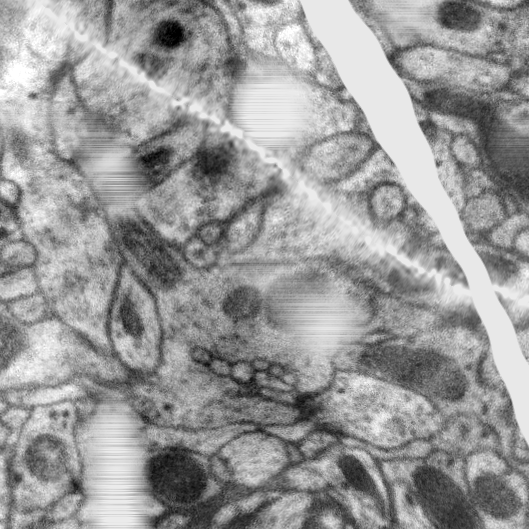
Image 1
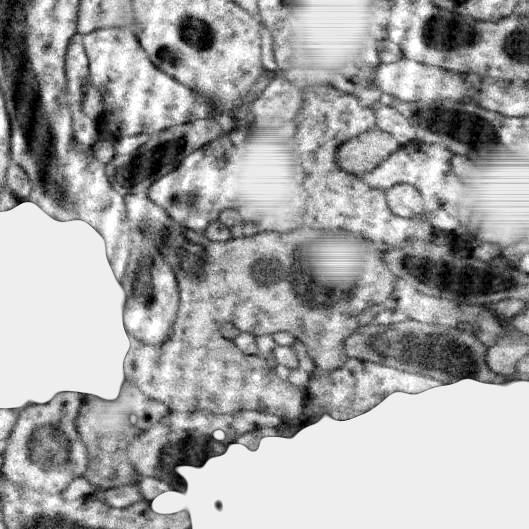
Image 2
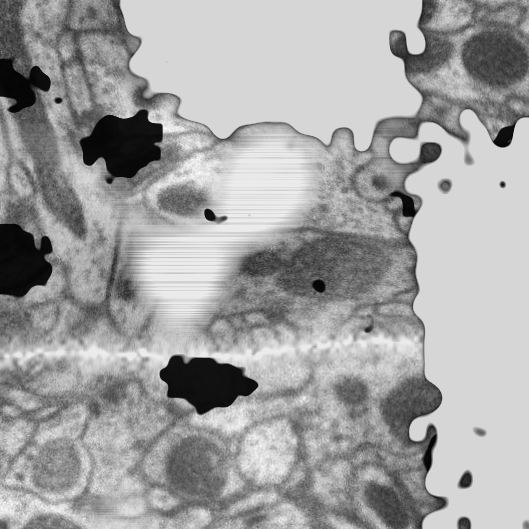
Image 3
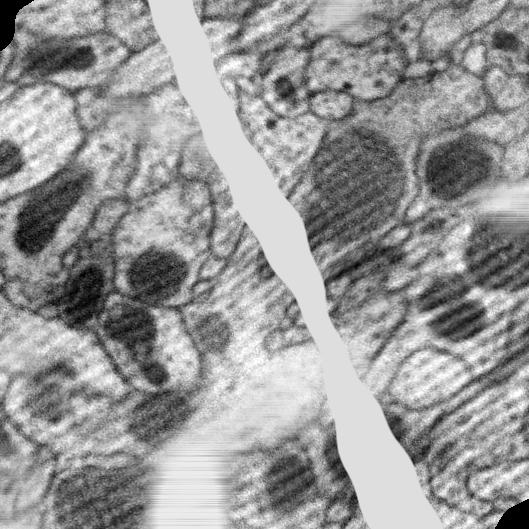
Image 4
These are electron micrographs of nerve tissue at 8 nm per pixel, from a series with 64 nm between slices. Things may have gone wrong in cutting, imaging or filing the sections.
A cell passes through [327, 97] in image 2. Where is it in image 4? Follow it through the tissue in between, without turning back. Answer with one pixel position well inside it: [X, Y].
[284, 148]

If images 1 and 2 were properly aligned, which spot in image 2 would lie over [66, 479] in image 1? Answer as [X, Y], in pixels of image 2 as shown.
[65, 467]

